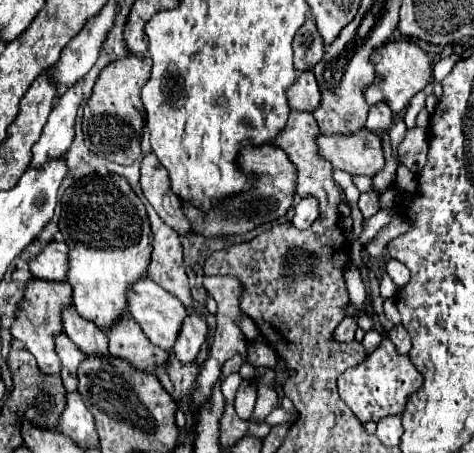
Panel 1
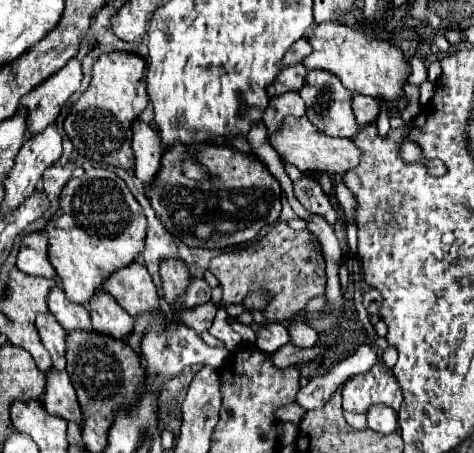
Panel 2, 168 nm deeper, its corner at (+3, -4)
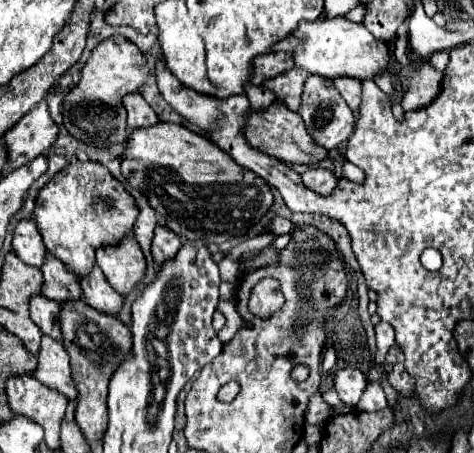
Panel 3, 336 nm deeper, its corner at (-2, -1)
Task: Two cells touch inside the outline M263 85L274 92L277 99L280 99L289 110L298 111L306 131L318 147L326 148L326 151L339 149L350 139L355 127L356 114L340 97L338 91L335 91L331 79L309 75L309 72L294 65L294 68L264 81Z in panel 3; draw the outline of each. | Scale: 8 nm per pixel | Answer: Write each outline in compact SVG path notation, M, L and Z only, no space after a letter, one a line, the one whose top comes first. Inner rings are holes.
M295 66L275 78L269 78L263 82L265 88L276 94L277 99L289 108L298 111L300 109L301 96L303 94L304 81L307 80L309 72Z
M309 75L304 81L298 114L311 139L318 147L326 148L326 151L342 148L350 139L355 127L356 114L340 97L338 91L335 91L331 79L324 76Z

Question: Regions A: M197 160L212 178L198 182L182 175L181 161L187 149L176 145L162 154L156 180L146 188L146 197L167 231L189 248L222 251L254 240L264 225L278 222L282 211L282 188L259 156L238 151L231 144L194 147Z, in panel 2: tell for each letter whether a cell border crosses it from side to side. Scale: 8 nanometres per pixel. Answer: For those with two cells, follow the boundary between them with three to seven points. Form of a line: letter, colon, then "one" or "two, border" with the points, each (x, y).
A: one

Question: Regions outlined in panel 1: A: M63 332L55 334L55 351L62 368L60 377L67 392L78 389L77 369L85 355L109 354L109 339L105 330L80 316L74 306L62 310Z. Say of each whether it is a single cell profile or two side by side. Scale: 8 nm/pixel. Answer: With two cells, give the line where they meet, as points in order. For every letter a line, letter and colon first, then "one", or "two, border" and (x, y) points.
A: two, border (62, 332), (74, 343), (85, 354)

